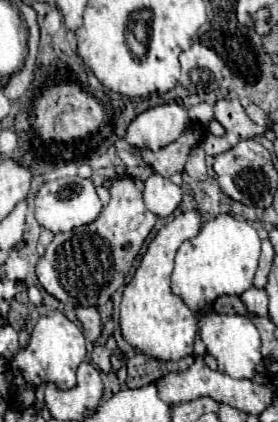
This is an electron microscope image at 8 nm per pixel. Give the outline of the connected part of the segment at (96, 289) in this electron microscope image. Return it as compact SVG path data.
M115 179L109 191L111 201L103 207L101 215L89 225L57 233L37 263L39 283L49 295L65 305L103 307L111 301L113 293L125 283L135 255L157 221L157 217L143 205L141 189L133 179Z

